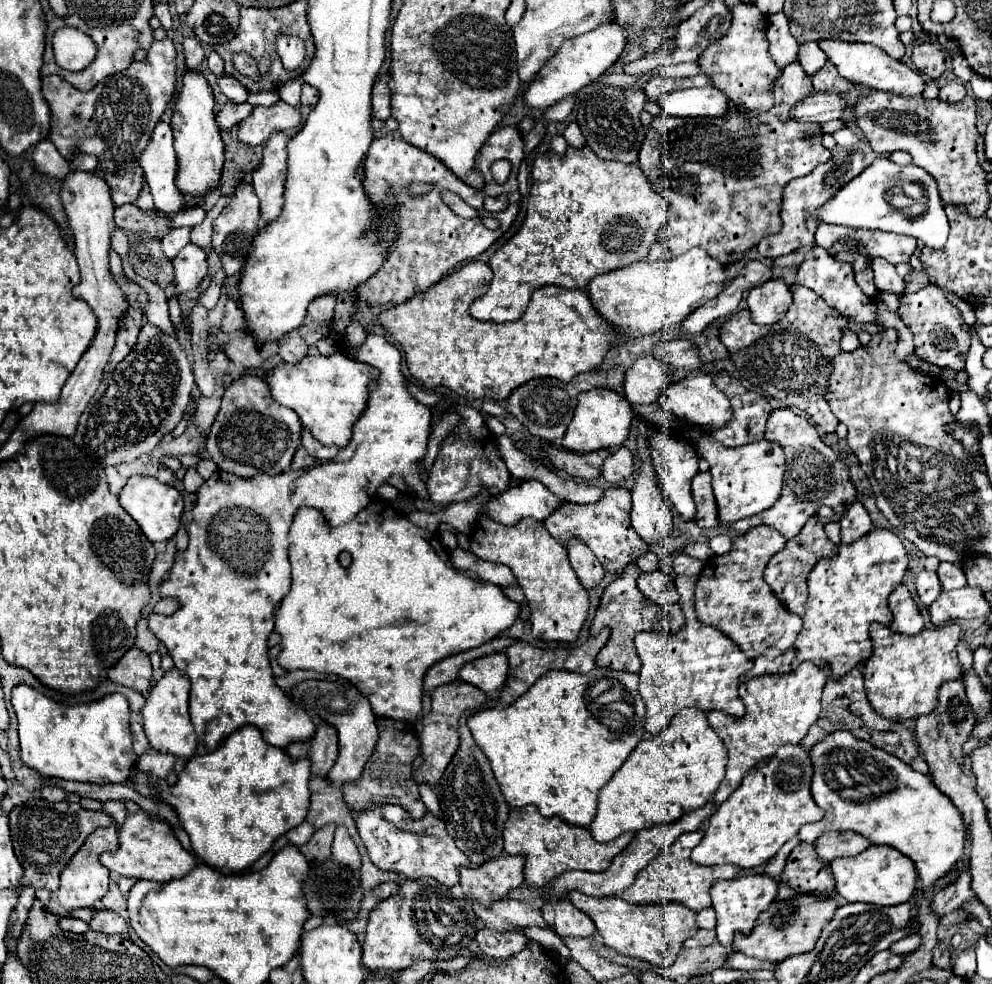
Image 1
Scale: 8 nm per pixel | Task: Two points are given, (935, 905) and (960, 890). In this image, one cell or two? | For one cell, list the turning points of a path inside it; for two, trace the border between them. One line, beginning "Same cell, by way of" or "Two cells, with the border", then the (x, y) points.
Same cell, by way of (943, 909), (953, 903)

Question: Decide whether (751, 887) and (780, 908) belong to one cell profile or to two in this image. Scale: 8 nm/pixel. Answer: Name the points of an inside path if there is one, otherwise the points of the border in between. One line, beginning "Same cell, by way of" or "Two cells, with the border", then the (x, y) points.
Two cells, with the border (730, 951), (734, 936), (738, 932), (742, 934), (749, 934), (751, 932), (760, 912), (768, 909), (768, 906), (776, 899), (780, 884)

